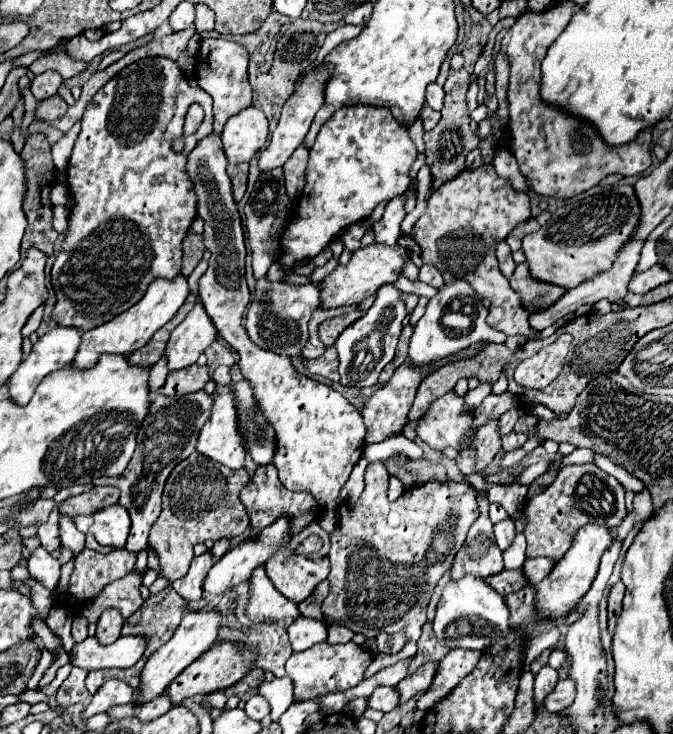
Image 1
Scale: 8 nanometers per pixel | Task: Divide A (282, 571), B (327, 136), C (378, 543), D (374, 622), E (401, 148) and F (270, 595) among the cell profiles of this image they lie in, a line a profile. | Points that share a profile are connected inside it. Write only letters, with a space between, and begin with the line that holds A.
A
B E
C D
F

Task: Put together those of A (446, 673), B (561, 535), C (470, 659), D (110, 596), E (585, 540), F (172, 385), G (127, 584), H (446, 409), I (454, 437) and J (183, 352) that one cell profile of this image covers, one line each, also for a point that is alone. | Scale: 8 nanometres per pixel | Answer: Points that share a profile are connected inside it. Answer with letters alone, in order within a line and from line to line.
A C
B
D G
E
F
H I
J

